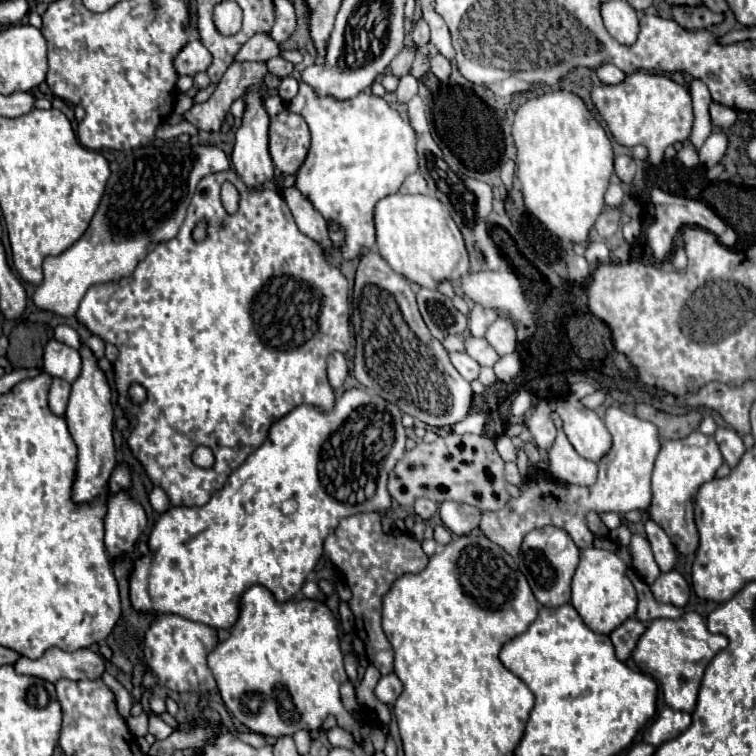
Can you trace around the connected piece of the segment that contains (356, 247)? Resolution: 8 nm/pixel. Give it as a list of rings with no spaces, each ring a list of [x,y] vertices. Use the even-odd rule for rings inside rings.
[[[300,83],[300,91],[288,103],[288,109],[302,115],[312,133],[306,161],[296,171],[296,189],[302,189],[314,209],[344,233],[342,257],[348,261],[356,259],[362,251],[376,245],[374,205],[382,197],[396,193],[406,175],[418,169],[414,129],[382,97],[372,93],[336,101],[316,97],[306,83]]]

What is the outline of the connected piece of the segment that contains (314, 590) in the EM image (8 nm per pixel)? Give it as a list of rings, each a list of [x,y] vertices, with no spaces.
[[[307,581],[302,587],[302,593],[307,598],[320,599],[320,601],[326,600],[325,595],[321,592],[316,582]]]

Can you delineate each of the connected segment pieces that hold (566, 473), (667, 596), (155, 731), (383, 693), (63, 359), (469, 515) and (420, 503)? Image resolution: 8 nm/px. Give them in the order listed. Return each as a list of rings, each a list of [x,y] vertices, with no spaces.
[[[554,411],[551,415],[558,430],[556,441],[548,449],[548,469],[552,477],[574,485],[592,485],[598,475],[598,465],[576,453],[562,429],[562,420]]]
[[[678,571],[660,573],[650,589],[660,603],[670,603],[676,607],[684,607],[690,597],[690,587]]]
[[[150,715],[148,731],[150,731],[152,735],[156,735],[156,739],[166,739],[174,729],[170,729],[170,725],[166,725],[158,715]]]
[[[388,673],[388,675],[380,677],[380,681],[376,685],[376,697],[382,703],[392,705],[398,699],[400,693],[402,693],[402,683],[400,683],[400,679],[394,673]]]
[[[50,339],[44,349],[44,367],[52,377],[64,379],[68,383],[74,383],[78,379],[78,373],[82,371],[82,359],[80,353],[56,339]]]
[[[444,501],[440,505],[440,519],[442,523],[456,535],[466,535],[480,523],[480,509],[466,505],[466,503],[454,503]]]
[[[420,497],[420,499],[416,499],[416,503],[414,503],[414,511],[422,517],[422,519],[432,519],[434,515],[436,515],[436,511],[438,511],[438,503],[434,503],[434,501],[430,501],[430,499],[426,499],[426,497]]]

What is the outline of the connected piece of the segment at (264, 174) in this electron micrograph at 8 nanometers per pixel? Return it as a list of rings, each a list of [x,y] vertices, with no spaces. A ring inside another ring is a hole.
[[[254,89],[246,91],[246,111],[244,111],[244,119],[242,119],[242,127],[236,131],[236,143],[234,143],[232,151],[232,166],[236,175],[242,179],[242,183],[248,189],[260,187],[264,185],[268,179],[272,179],[274,175],[274,165],[268,153],[268,115],[264,111],[264,103],[260,99],[260,95]]]

